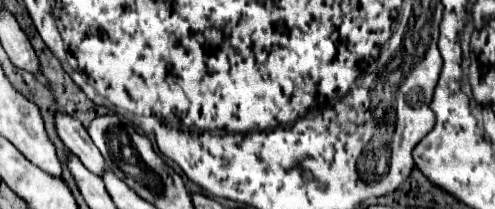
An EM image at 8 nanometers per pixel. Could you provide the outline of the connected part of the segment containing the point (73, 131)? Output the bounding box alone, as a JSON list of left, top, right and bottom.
[56,114,106,176]

